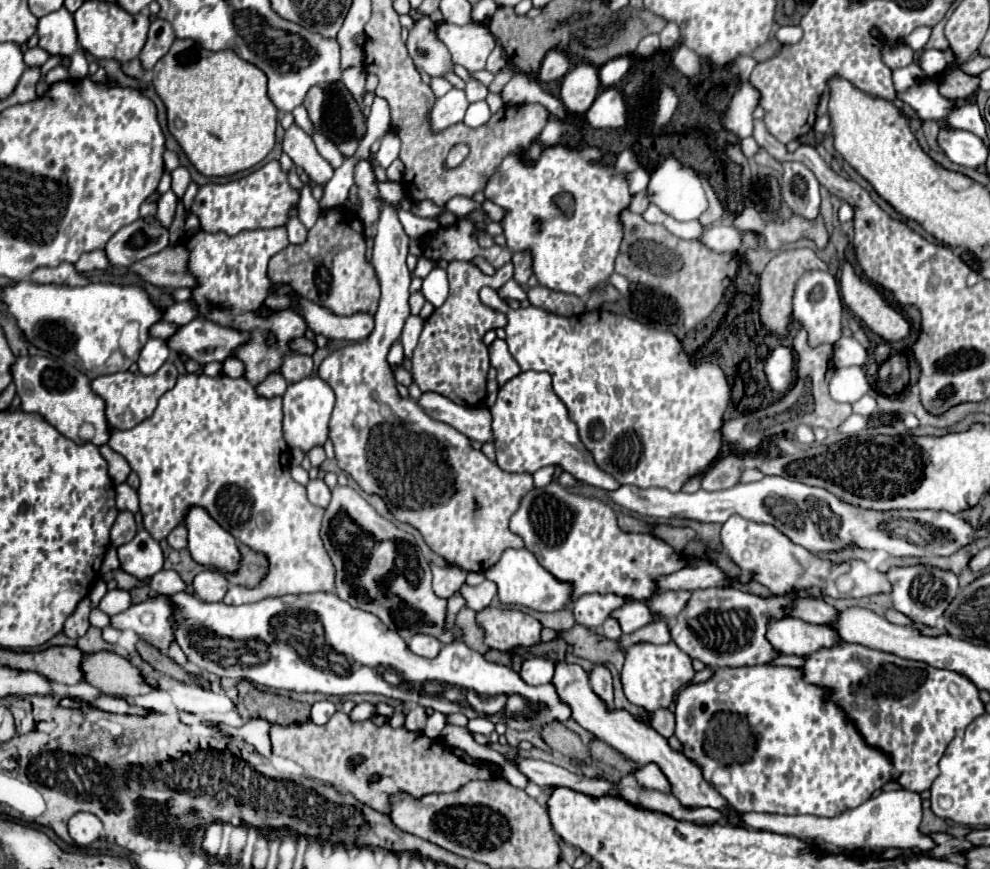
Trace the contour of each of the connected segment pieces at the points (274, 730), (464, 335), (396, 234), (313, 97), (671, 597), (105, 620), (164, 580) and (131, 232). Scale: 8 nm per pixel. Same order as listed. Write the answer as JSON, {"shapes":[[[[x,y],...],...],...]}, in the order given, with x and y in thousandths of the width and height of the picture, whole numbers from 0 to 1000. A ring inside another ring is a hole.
{"shapes":[[[[340,818],[328,834],[316,834],[316,832],[306,832],[306,834],[276,834],[274,837],[274,855],[276,855],[276,867],[282,871],[296,873],[300,880],[304,880],[310,890],[314,890],[320,896],[326,896],[338,906],[346,906],[357,917],[363,922],[369,922],[369,926],[381,931],[383,936],[389,936],[389,922],[393,922],[393,913],[403,913],[409,908],[409,913],[417,917],[425,917],[429,913],[454,913],[462,910],[470,901],[478,896],[494,896],[494,890],[498,890],[496,878],[492,876],[478,876],[470,864],[458,862],[447,857],[445,850],[433,850],[429,843],[417,843],[411,841],[409,837],[395,839],[393,832],[387,837],[381,837],[375,827],[357,832],[353,825],[344,818]],[[377,890],[385,892],[385,899],[373,903],[373,894]]],[[[470,300],[454,303],[454,342],[452,346],[437,358],[437,362],[429,369],[423,395],[417,404],[417,436],[423,448],[429,450],[445,450],[456,461],[468,466],[486,466],[492,457],[492,427],[494,427],[494,402],[488,395],[488,386],[494,379],[504,379],[512,374],[512,365],[498,353],[492,353],[484,344],[486,330],[500,334],[514,323],[519,315],[519,307],[514,303],[501,311],[498,319],[488,316],[482,307]]],[[[385,231],[375,298],[385,328],[385,344],[379,358],[379,376],[371,390],[332,406],[322,422],[322,434],[334,443],[340,457],[332,489],[332,503],[338,514],[338,528],[342,537],[353,544],[369,567],[383,570],[401,600],[417,604],[427,616],[433,632],[445,639],[452,650],[466,652],[468,657],[492,657],[504,646],[510,632],[528,629],[528,620],[514,609],[514,597],[524,586],[528,570],[538,563],[538,549],[534,544],[510,544],[504,535],[482,519],[468,498],[462,498],[462,494],[458,494],[456,489],[437,484],[437,480],[425,475],[425,468],[415,457],[403,455],[397,425],[391,418],[391,406],[393,399],[403,390],[409,367],[413,365],[411,344],[415,339],[415,314],[409,305],[411,291],[413,273],[403,257],[401,241],[391,231]]],[[[318,98],[318,100],[314,100],[314,102],[310,105],[306,121],[308,121],[308,125],[310,125],[314,139],[322,139],[322,137],[324,137],[326,116],[328,116],[328,102],[326,102],[326,100]]],[[[676,680],[676,682],[668,682],[668,685],[658,687],[654,692],[654,696],[660,701],[660,705],[670,708],[672,712],[680,712],[694,696],[696,687],[698,687],[696,680]]],[[[94,699],[94,701],[92,701],[92,708],[90,708],[90,715],[92,715],[92,719],[94,719],[94,722],[104,724],[104,722],[108,722],[108,719],[110,719],[110,708],[106,708],[102,701]]],[[[161,657],[153,664],[153,673],[155,680],[163,682],[163,685],[175,685],[179,680],[189,680],[187,671],[183,669],[183,664],[179,664],[179,659],[175,657]]],[[[138,252],[132,259],[120,264],[106,282],[108,298],[114,307],[130,307],[155,291],[165,289],[171,282],[171,266],[161,259],[159,252]]]]}

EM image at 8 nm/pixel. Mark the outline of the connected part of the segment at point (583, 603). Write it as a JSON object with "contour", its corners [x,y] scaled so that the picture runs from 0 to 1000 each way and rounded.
{"contour":[[[595,682],[595,685],[587,685],[581,694],[579,694],[579,705],[581,705],[581,715],[585,719],[591,722],[607,722],[611,717],[611,712],[621,703],[627,701],[631,694],[635,694],[635,687],[627,687],[621,682]]]}

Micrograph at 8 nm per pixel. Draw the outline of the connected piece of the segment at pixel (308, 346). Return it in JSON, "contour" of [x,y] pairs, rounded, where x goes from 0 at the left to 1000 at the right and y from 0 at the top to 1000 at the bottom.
{"contour":[[[304,388],[304,390],[296,392],[294,402],[296,402],[298,406],[302,406],[302,409],[316,409],[316,404],[318,404],[318,397],[316,397],[312,390]]]}

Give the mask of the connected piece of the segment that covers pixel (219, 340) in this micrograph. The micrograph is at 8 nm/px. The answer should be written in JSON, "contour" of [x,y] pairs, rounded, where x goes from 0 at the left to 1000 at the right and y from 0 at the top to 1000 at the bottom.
{"contour":[[[195,367],[183,374],[179,383],[169,390],[169,397],[173,404],[207,420],[213,415],[227,415],[239,397],[249,392],[249,388],[249,383],[215,374],[215,369]]]}

